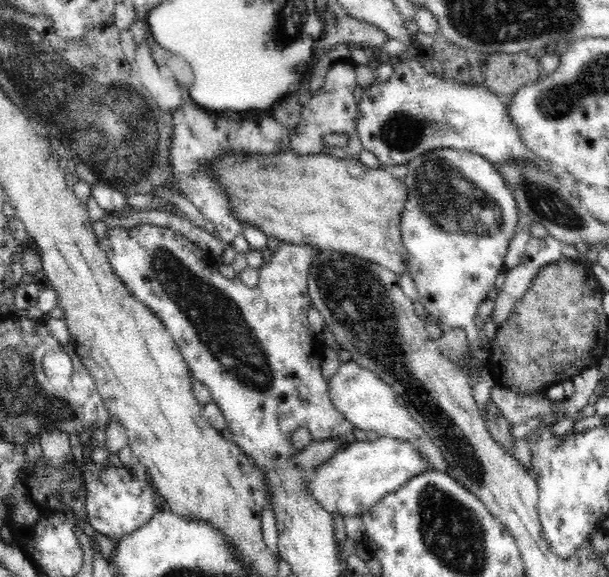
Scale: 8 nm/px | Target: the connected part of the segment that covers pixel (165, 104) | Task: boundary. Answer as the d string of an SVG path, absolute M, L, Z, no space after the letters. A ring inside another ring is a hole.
M146 40L136 45L135 71L161 110L174 111L182 105L180 86L167 70L153 61Z

